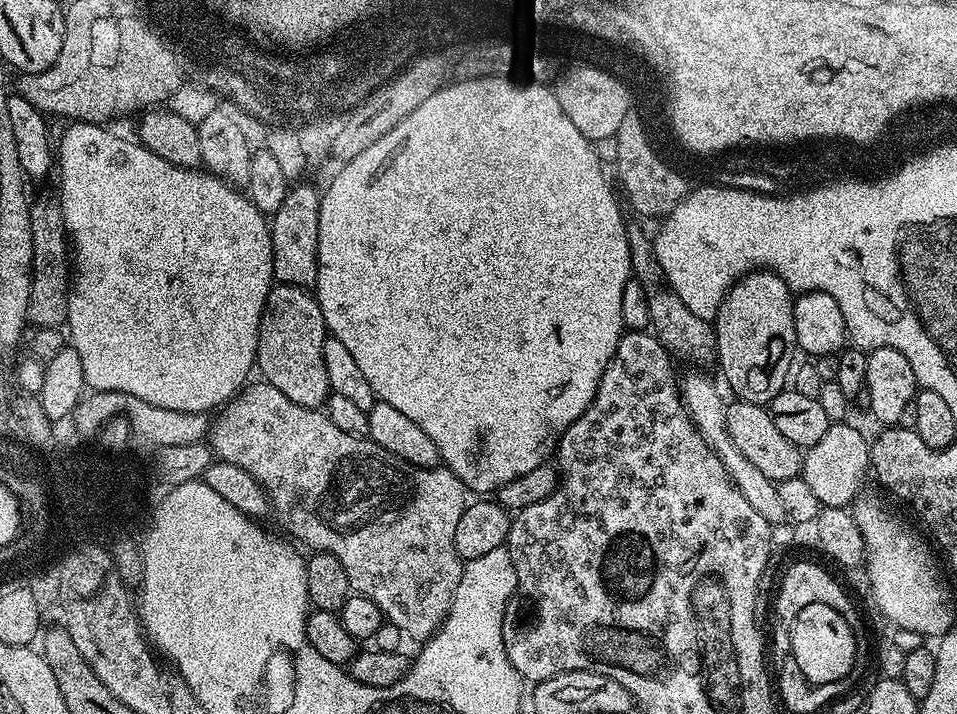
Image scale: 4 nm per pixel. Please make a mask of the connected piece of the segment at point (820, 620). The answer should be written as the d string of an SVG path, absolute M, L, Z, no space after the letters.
M825 604L806 606L806 610L798 614L798 618L790 621L790 628L792 628L790 658L798 662L798 670L806 674L810 683L825 684L851 677L852 667L856 664L858 646L854 642L850 626L846 626L846 618L842 618L838 610Z

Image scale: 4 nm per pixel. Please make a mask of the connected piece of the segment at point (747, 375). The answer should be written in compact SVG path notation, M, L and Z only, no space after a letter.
M757 270L755 272L749 272L748 275L741 278L741 280L736 281L735 284L729 288L726 295L724 295L723 302L720 303L720 309L716 312L716 318L714 321L714 327L716 329L716 360L718 365L720 364L720 372L724 375L724 380L726 383L732 387L733 397L745 400L751 404L762 404L765 406L771 405L772 399L782 391L785 391L787 382L790 380L790 373L793 371L794 363L792 364L792 359L798 356L798 349L796 346L796 335L794 334L794 310L792 305L794 303L794 293L791 288L788 287L782 278L778 278L774 272L769 272L767 270Z

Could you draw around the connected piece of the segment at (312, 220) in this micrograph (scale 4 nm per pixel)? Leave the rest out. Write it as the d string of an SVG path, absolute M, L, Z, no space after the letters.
M293 183L286 194L286 202L278 211L271 213L272 274L276 284L312 290L318 278L318 214L321 193L304 183Z

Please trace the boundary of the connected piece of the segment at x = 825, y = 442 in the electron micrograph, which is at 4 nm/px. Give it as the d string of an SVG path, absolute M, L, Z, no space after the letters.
M852 422L829 423L826 434L814 442L802 456L802 475L806 486L818 497L825 508L848 508L855 501L864 484L864 475L870 472L870 440L864 437Z

